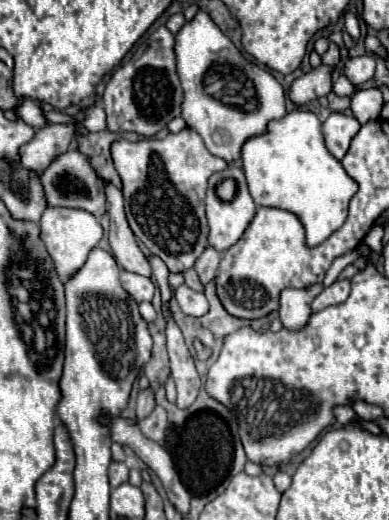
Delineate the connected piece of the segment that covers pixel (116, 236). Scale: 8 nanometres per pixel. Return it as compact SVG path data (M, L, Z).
M104 181L104 189L106 189L106 199L108 199L108 215L110 215L110 247L114 251L114 259L118 261L118 265L122 265L126 271L134 271L140 275L150 277L152 269L150 263L146 259L146 255L142 253L142 249L136 243L136 237L132 233L132 229L128 227L126 215L124 215L124 199L122 199L122 191L110 183Z

